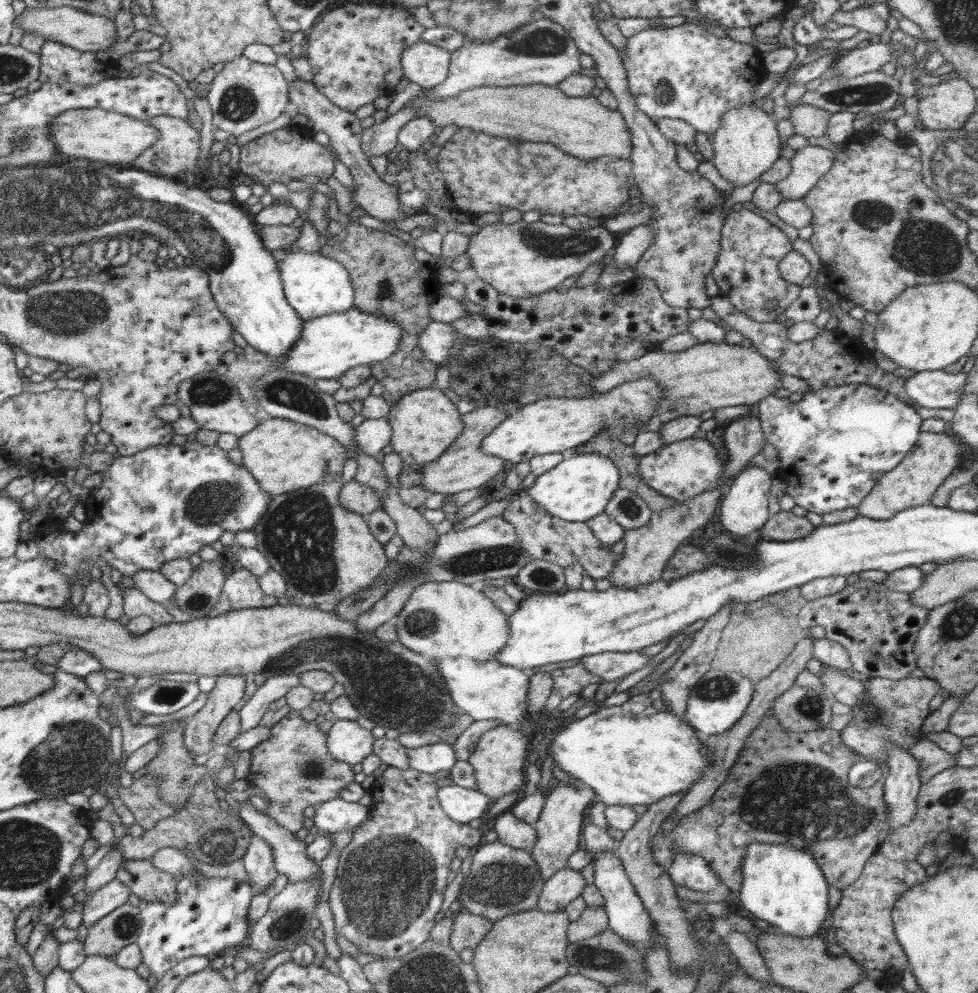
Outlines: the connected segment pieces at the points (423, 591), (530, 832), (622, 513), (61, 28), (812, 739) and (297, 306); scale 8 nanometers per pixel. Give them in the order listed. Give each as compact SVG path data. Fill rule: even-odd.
M456 581L425 582L414 587L404 603L404 608L392 620L399 636L399 642L406 648L427 658L468 657L478 661L496 659L496 653L504 649L508 641L507 616L481 590Z
M504 813L496 820L498 841L517 849L530 850L538 841L537 831L512 813Z
M619 490L610 498L604 512L611 516L625 531L638 530L651 517L651 510L642 498L630 490Z
M60 6L54 9L26 8L16 20L21 23L24 33L32 31L36 35L42 35L46 40L60 42L91 55L97 53L99 50L108 50L112 44L119 42L115 21L108 19L108 17L86 13L86 11L77 10L70 6Z
M768 711L760 726L746 738L746 743L732 764L725 781L718 787L706 806L689 816L680 818L679 824L668 833L659 833L650 842L656 862L667 869L676 853L688 852L702 857L718 875L719 881L732 891L742 888L742 860L750 843L788 844L792 848L812 854L816 864L824 873L826 882L832 888L844 890L854 884L862 874L868 858L878 852L879 846L888 836L886 822L889 818L888 805L884 804L884 774L871 787L856 787L848 783L848 772L864 756L858 756L840 739L840 732L830 727L812 732L788 733L780 722ZM823 744L833 747L831 754L821 750Z
M297 249L292 253L274 252L281 275L283 292L290 306L304 319L326 314L346 312L354 307L354 288L350 274L340 262L324 257L320 252L310 253Z

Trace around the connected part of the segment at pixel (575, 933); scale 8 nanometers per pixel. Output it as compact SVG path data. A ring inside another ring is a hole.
M587 906L578 920L571 921L567 930L567 941L578 943L592 938L609 928L609 920L604 908Z

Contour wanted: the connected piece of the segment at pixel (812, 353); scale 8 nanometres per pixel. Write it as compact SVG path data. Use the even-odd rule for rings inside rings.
M716 295L711 298L710 308L719 317L719 322L731 329L737 330L744 338L752 341L760 354L774 363L774 369L780 369L782 374L794 375L808 381L811 390L844 386L844 384L868 384L878 390L886 390L894 394L898 400L912 406L916 402L904 390L906 378L898 377L879 367L872 357L872 353L858 337L847 337L839 330L824 328L813 340L793 342L788 339L788 328L783 323L758 322L730 303L730 299Z

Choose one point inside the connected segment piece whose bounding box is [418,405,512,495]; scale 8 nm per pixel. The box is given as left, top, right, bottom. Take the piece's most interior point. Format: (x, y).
(464, 466)

